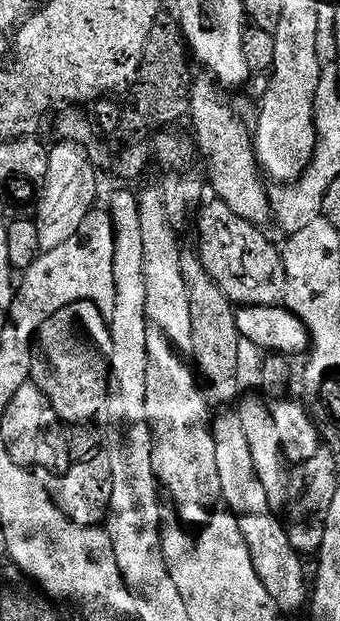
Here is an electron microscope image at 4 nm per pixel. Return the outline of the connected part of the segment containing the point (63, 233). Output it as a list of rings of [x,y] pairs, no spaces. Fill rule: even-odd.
[[[58,142],[55,145],[50,148],[48,178],[36,209],[36,223],[40,230],[43,252],[56,250],[60,242],[68,242],[68,238],[72,238],[72,234],[80,230],[80,222],[84,222],[84,218],[95,211],[94,199],[98,196],[98,176],[94,173],[94,164],[90,161],[89,154],[86,153],[89,151],[80,144]]]

